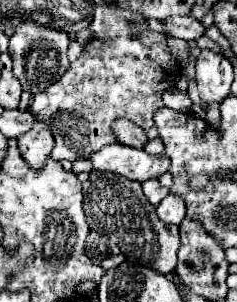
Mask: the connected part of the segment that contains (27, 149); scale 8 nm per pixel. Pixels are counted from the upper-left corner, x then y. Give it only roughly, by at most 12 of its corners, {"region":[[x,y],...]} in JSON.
{"region":[[45,123],[17,137],[19,153],[41,171],[53,149]]}

